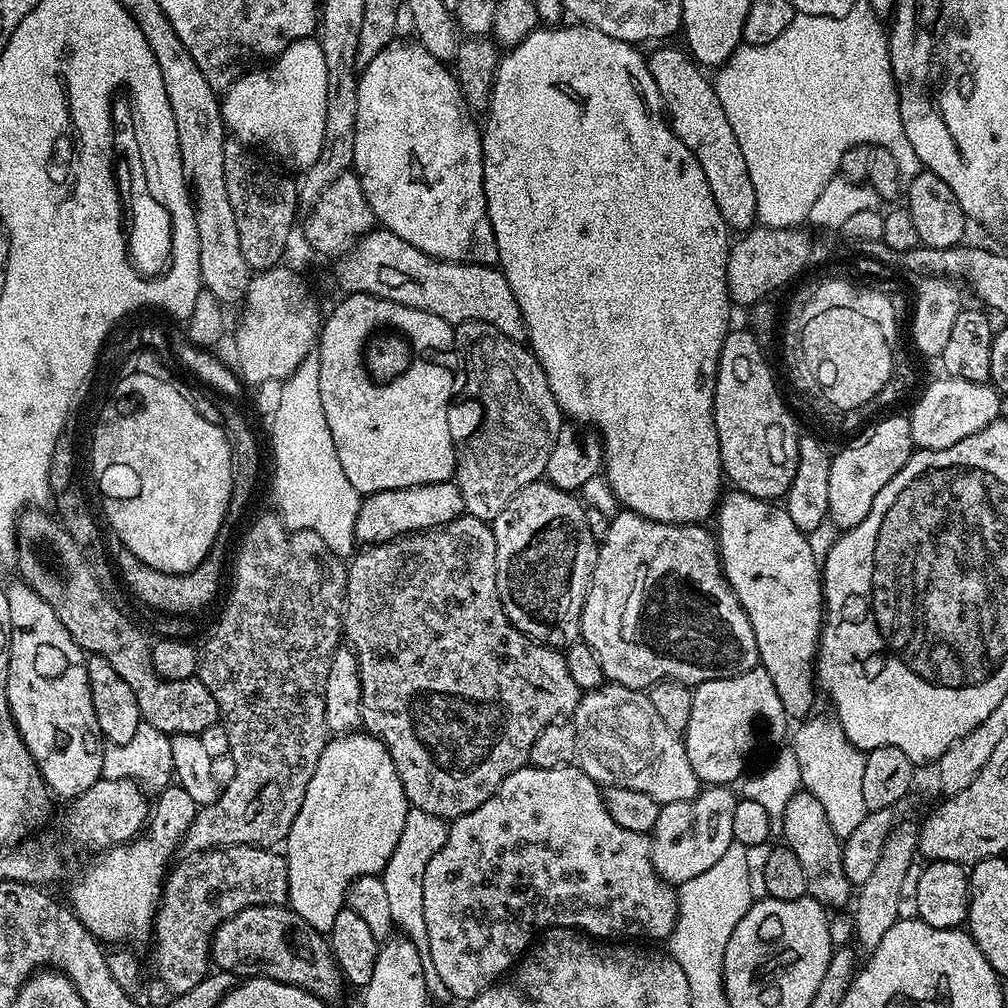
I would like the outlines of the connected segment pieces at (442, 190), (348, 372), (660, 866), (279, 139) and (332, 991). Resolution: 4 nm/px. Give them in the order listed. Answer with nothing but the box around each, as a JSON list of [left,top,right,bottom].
[[352,38,498,265],[318,292,456,494],[650,786,737,885],[220,38,326,170],[211,904,345,1002]]

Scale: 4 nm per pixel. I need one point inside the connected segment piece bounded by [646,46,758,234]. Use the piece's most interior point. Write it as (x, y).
(690, 101)

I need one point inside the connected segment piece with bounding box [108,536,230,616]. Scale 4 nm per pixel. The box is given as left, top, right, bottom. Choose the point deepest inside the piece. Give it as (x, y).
(179, 593)

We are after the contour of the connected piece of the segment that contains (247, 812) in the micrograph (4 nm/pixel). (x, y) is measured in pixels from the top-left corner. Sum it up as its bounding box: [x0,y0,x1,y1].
[182,515,348,853]

